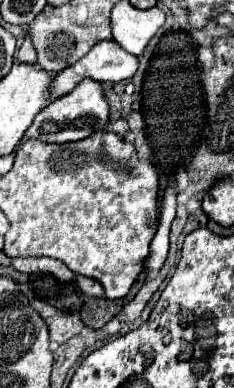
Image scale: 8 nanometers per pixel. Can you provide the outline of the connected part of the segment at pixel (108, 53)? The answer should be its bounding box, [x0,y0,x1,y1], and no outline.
[53,41,139,99]

